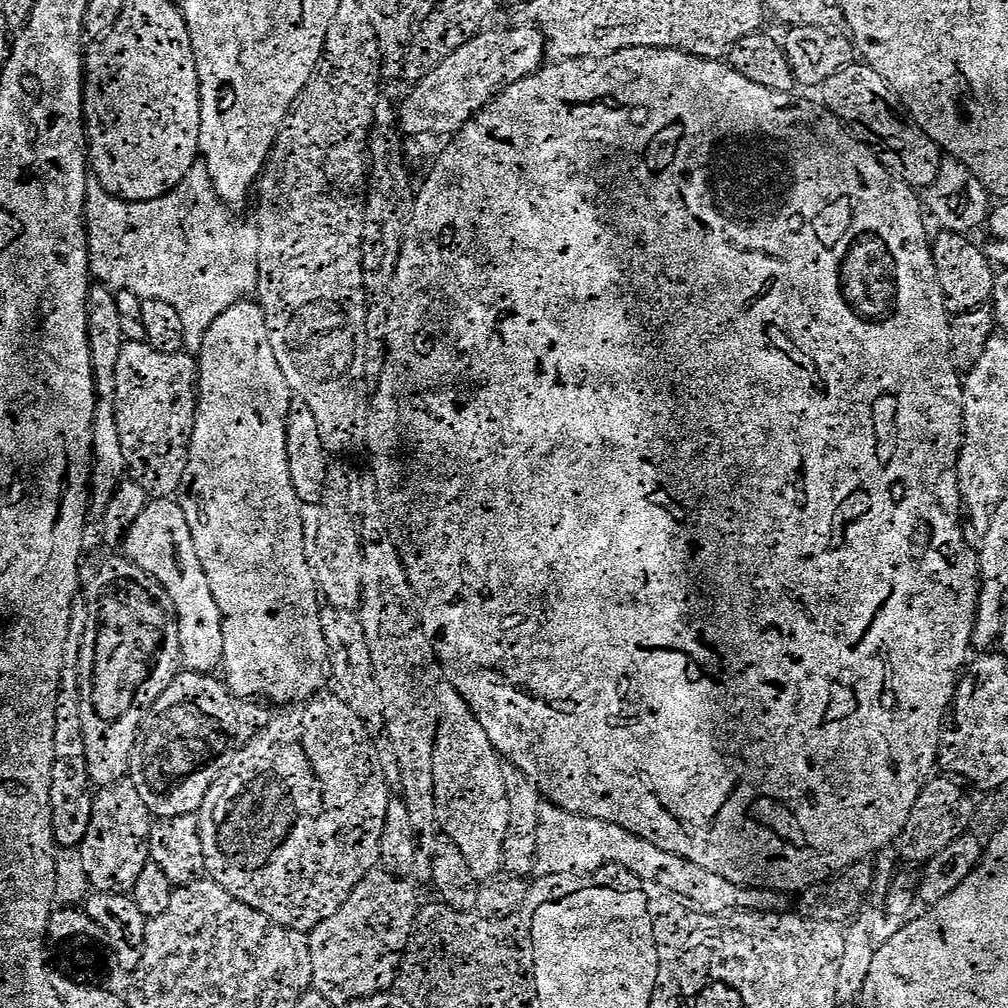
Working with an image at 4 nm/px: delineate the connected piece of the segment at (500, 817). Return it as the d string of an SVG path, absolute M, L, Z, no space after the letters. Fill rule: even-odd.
M447 682L441 683L438 693L440 706L440 725L434 746L434 798L436 799L436 819L438 828L448 836L466 854L466 862L470 862L470 870L474 870L474 878L482 882L491 876L501 875L504 866L504 843L506 830L510 826L510 798L508 797L509 777L504 777L505 761L499 752L486 738L486 730L482 730L482 722L474 718L474 710Z

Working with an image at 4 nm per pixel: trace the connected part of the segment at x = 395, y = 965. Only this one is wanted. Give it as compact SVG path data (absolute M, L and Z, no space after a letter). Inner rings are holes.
M383 870L373 871L351 889L353 892L337 907L336 913L326 918L308 936L312 988L333 1006L340 1006L344 984L354 984L354 1000L358 1000L358 986L374 986L376 993L393 987L402 963L402 954L408 951L408 942L414 931L417 909L412 909L416 896L412 893L413 881L392 876Z

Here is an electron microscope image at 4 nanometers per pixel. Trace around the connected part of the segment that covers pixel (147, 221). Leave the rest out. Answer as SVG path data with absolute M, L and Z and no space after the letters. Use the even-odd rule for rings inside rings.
M198 162L162 198L146 202L120 200L105 190L98 182L89 183L88 205L84 207L88 229L88 254L90 272L101 285L116 294L129 292L140 296L141 301L161 300L170 302L182 318L184 346L189 353L199 353L206 330L227 308L232 307L234 297L228 293L228 275L232 272L232 251L236 248L236 232L232 229L233 213L218 198L210 170L203 162Z

